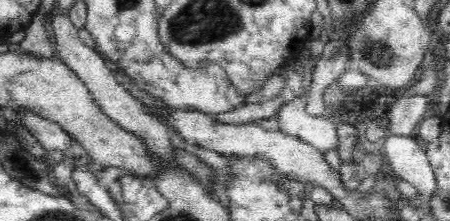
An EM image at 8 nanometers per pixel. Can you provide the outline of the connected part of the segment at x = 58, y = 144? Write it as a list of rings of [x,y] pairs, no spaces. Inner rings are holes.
[[[26,109],[17,111],[23,119],[25,128],[47,151],[64,152],[71,149],[71,138],[57,123],[45,120]]]

